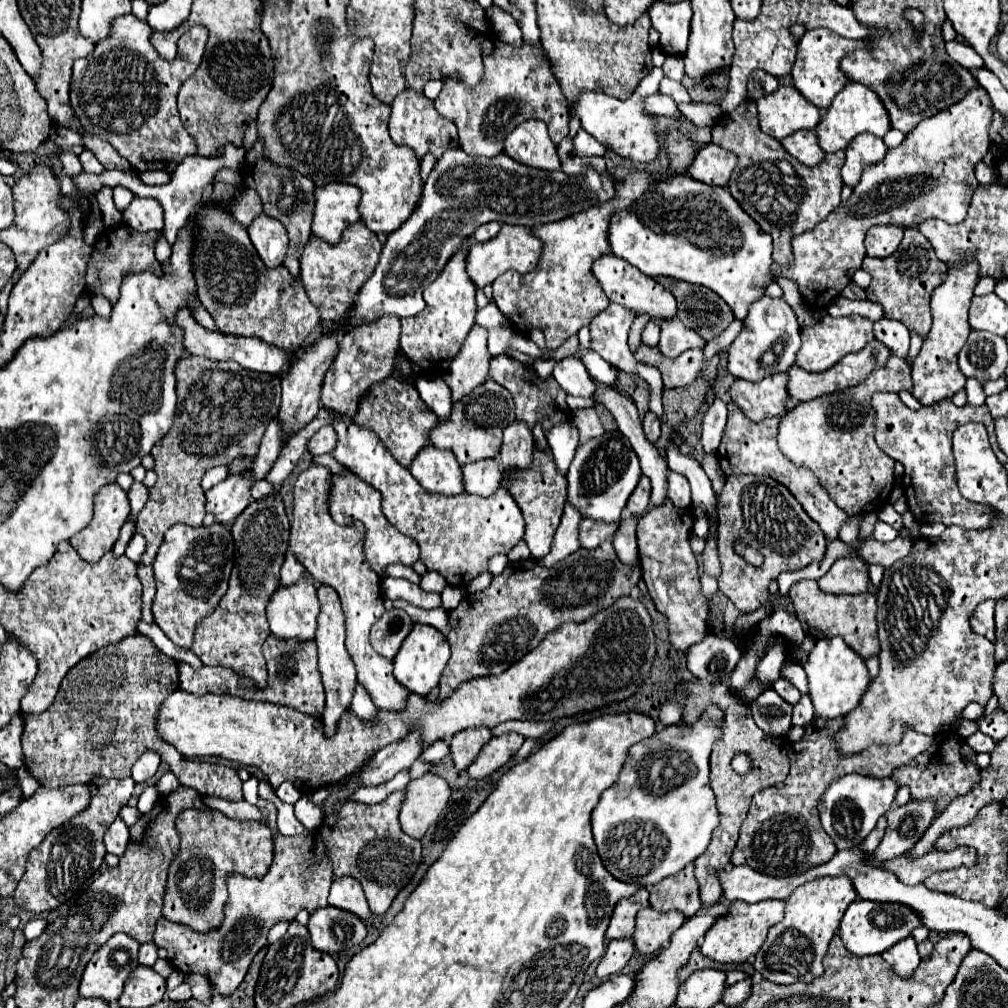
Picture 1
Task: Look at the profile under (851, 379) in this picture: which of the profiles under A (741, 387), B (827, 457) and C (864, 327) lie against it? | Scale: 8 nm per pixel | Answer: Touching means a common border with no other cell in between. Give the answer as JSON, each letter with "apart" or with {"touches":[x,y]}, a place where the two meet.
{"A":{"touches":[786,387]},"B":{"touches":[846,387]},"C":{"touches":[834,363]}}

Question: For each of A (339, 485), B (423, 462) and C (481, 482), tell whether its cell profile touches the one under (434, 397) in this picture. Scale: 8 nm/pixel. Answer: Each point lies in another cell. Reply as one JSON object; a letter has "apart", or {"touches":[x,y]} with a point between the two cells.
{"A":"apart","B":"apart","C":"apart"}

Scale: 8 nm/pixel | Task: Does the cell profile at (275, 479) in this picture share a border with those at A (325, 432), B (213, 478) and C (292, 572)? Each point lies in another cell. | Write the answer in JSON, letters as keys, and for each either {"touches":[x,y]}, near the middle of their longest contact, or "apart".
{"A":{"touches":[314,433]},"B":"apart","C":"apart"}

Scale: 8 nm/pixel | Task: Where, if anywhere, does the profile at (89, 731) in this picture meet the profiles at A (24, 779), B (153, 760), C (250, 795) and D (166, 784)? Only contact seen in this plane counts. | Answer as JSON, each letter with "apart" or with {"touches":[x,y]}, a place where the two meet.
{"A":{"touches":[32,775]},"B":{"touches":[141,756]},"C":{"touches":[242,791]},"D":{"touches":[175,776]}}

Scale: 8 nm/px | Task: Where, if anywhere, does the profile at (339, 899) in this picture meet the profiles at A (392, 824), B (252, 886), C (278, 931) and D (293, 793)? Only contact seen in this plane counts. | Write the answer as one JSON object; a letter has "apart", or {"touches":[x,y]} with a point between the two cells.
{"A":{"touches":[361,887]},"B":{"touches":[328,892]},"C":"apart","D":"apart"}

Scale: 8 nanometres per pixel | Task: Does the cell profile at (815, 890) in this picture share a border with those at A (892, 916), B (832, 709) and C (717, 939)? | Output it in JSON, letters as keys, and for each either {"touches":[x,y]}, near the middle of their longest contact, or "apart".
{"A":{"touches":[844,913]},"B":"apart","C":{"touches":[770,927]}}

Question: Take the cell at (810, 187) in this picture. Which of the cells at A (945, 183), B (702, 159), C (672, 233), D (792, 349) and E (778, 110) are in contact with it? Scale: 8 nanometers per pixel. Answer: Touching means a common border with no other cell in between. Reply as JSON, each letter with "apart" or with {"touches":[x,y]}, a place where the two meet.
{"A":{"touches":[796,236]},"B":{"touches":[729,151]},"C":{"touches":[754,220]},"D":"apart","E":{"touches":[759,124]}}

